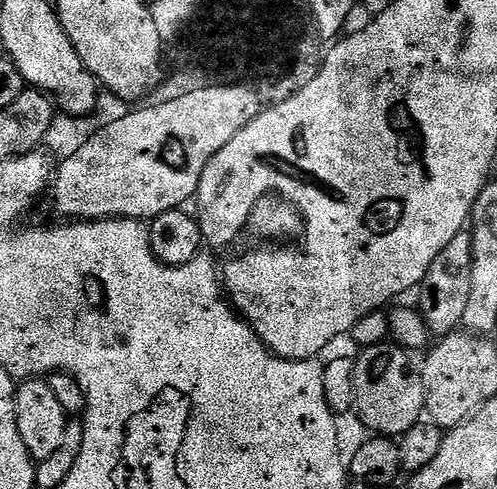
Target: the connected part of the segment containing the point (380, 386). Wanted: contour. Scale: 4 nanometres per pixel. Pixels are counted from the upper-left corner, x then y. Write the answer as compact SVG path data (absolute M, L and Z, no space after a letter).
M394 345L369 346L358 351L355 363L355 410L365 425L379 436L401 436L413 424L421 421L425 414L423 384L418 373L411 371L408 351Z

